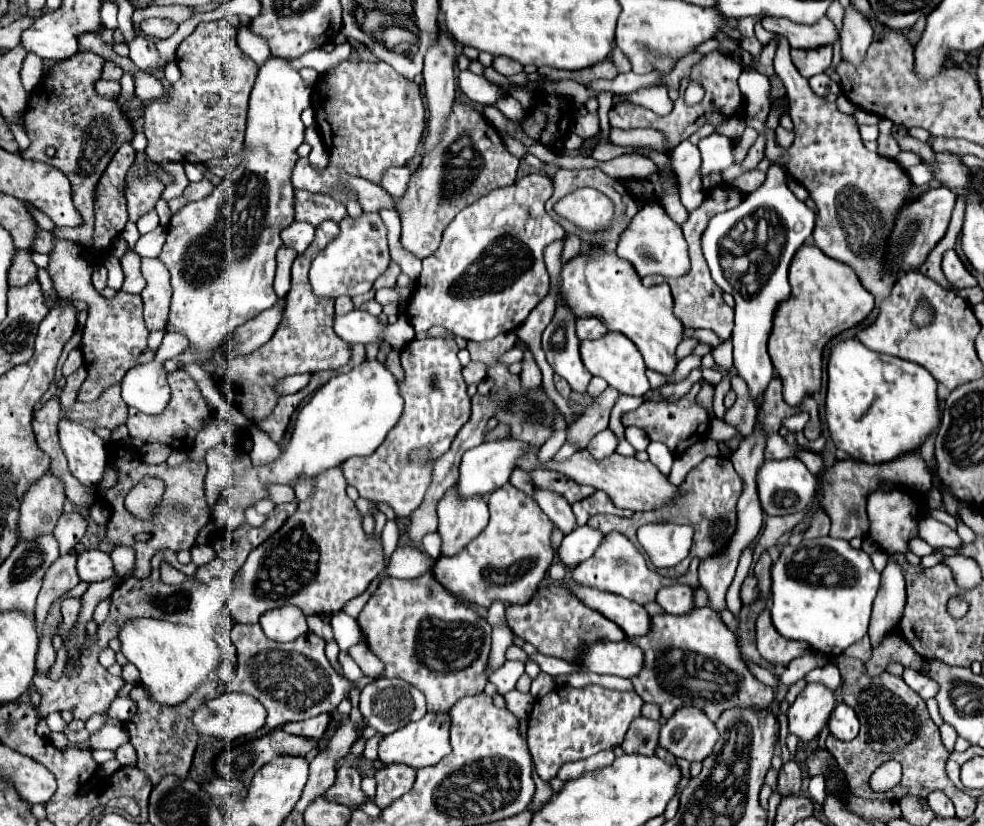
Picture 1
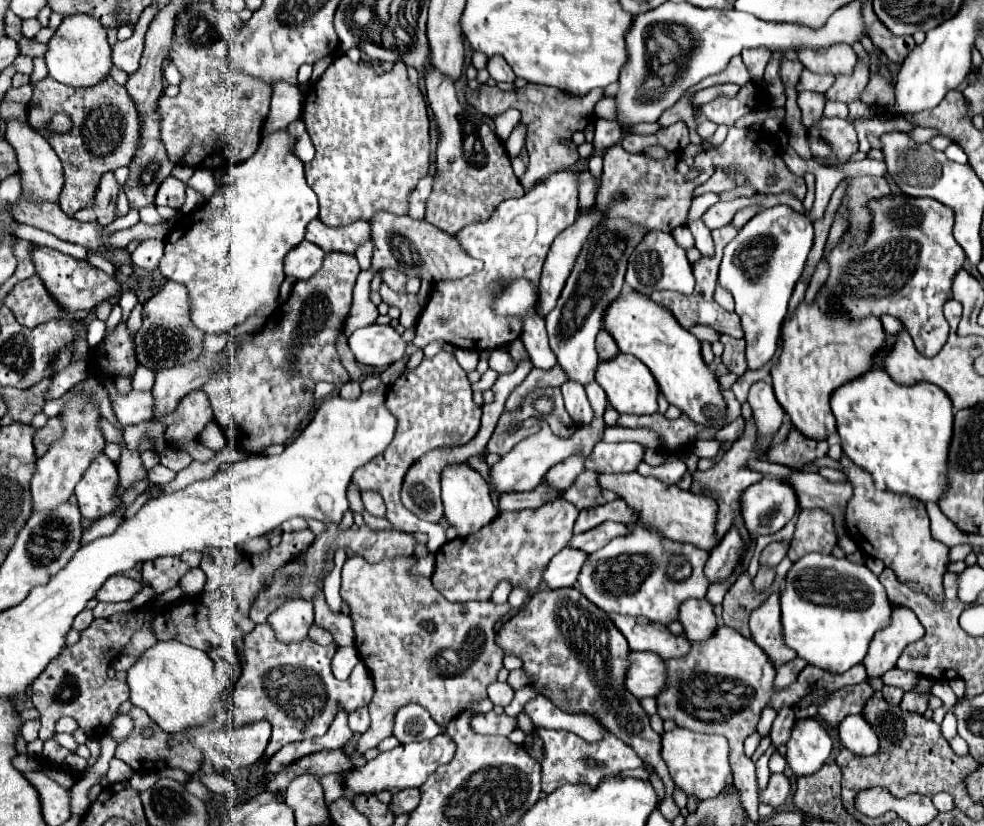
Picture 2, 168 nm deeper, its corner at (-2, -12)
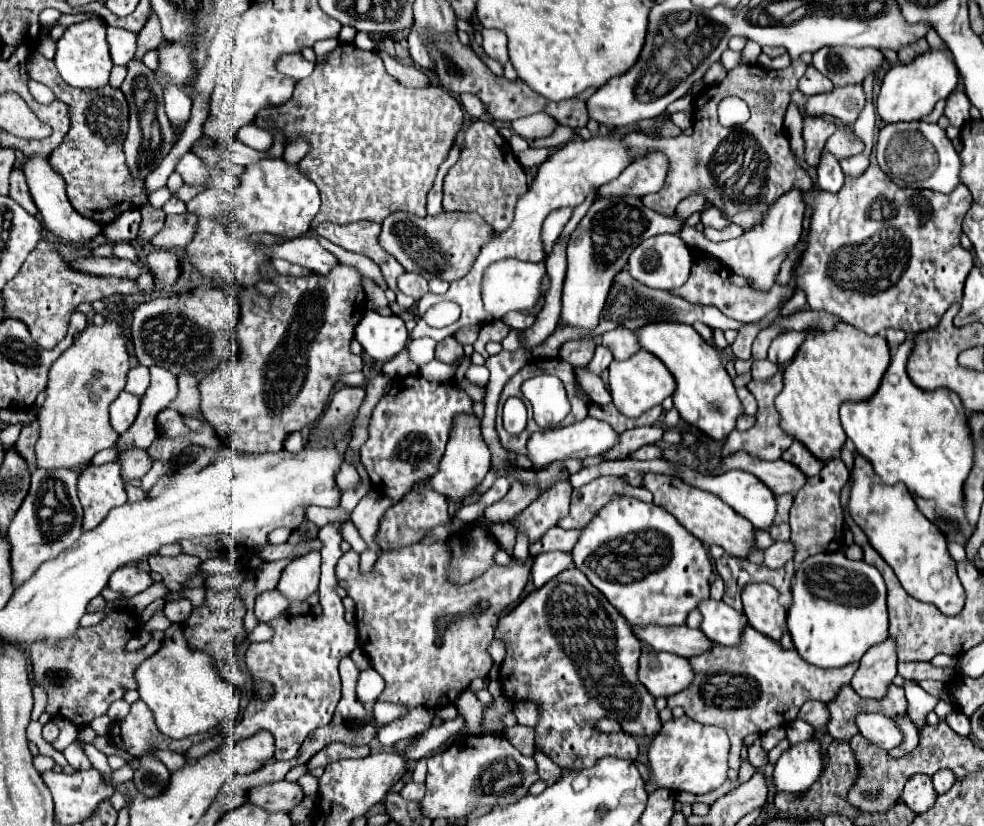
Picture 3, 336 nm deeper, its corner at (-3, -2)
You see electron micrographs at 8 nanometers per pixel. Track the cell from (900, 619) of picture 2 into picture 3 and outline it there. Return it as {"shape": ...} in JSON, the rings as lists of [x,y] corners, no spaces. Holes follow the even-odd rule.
{"shape":[[[888,638],[884,644],[870,648],[856,670],[850,686],[854,692],[868,700],[882,700],[896,676],[896,644]]]}

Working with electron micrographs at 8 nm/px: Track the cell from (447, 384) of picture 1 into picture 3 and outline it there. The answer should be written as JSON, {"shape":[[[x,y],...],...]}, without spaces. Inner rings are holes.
{"shape":[[[406,376],[392,382],[390,392],[372,412],[368,440],[360,448],[366,472],[374,482],[372,486],[398,502],[404,490],[434,476],[444,456],[452,418],[462,410],[472,410],[472,400],[458,384],[428,382],[422,376]]]}

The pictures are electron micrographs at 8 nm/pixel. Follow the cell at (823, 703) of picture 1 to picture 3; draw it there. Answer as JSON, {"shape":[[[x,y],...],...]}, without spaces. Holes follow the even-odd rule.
{"shape":[[[814,740],[802,742],[786,750],[774,764],[772,782],[776,792],[802,794],[822,772],[822,752]]]}

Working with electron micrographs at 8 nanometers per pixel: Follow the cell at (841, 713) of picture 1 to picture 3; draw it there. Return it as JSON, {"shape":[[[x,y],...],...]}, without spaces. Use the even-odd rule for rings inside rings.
{"shape":[[[862,712],[862,716],[858,716],[858,730],[868,742],[872,742],[884,750],[896,748],[904,742],[902,730],[888,716]]]}

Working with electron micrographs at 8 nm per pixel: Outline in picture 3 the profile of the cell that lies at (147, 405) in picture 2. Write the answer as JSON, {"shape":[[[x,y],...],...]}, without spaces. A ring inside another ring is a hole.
{"shape":[[[120,392],[120,396],[112,402],[112,408],[110,408],[110,426],[122,434],[126,432],[136,414],[138,414],[138,408],[140,408],[140,396],[132,396],[128,392]]]}

